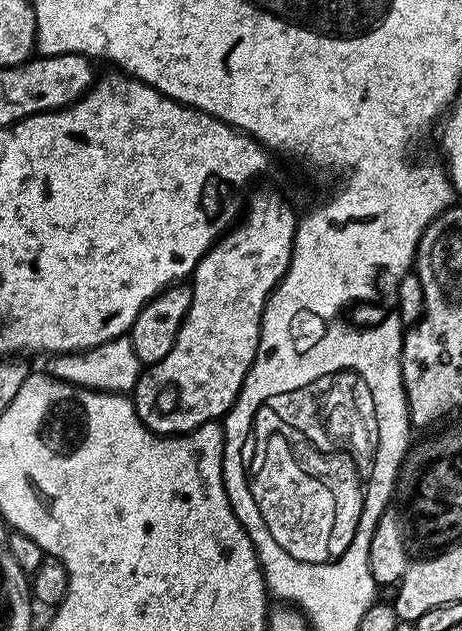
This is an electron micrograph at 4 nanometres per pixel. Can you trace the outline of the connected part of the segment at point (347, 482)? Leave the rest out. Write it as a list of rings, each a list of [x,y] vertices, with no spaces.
[[[264,410],[264,434],[260,432],[252,432],[252,446],[262,446],[262,438],[266,438],[266,430],[268,426],[276,426],[276,428],[284,428],[286,432],[286,450],[288,454],[304,454],[304,458],[308,460],[306,468],[308,472],[316,474],[318,478],[322,478],[328,488],[332,488],[332,496],[336,496],[336,500],[344,500],[346,504],[338,504],[338,516],[336,516],[336,524],[334,524],[334,530],[330,530],[330,542],[328,542],[328,558],[324,556],[322,558],[322,564],[328,563],[331,560],[337,560],[342,554],[346,551],[349,546],[349,543],[353,540],[353,535],[356,532],[357,523],[360,522],[361,510],[364,509],[364,498],[365,494],[364,489],[364,480],[360,475],[360,465],[356,462],[352,462],[350,456],[326,456],[325,454],[318,454],[314,450],[306,450],[302,452],[302,444],[306,442],[306,430],[302,430],[300,426],[282,426],[282,422],[270,412],[270,410]]]

